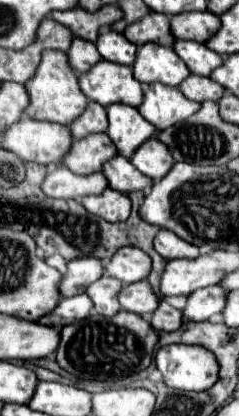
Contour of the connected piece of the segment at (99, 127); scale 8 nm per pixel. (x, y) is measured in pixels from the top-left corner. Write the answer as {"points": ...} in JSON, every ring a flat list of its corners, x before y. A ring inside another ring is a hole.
{"points":[[89,101,85,113,71,125,71,133,75,139,81,139,91,133,105,133,107,125,109,125,109,121,107,121,105,107]]}

